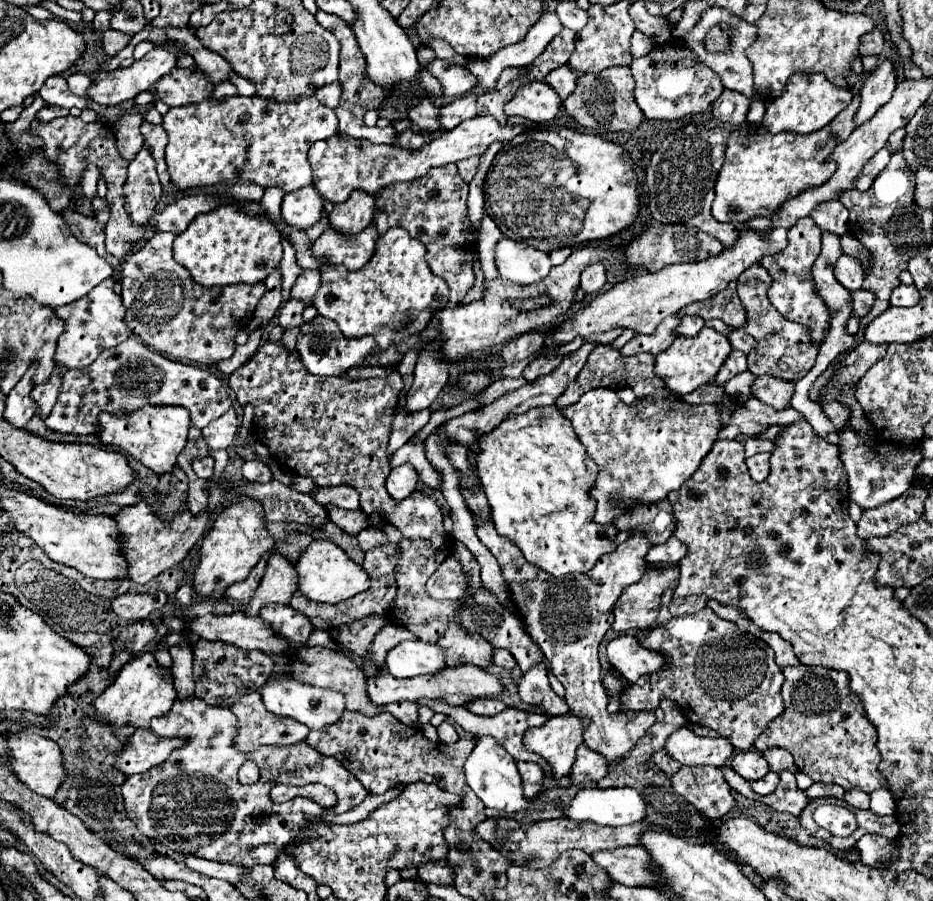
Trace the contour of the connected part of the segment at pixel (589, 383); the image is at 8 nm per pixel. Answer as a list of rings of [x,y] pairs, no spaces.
[[[596,345],[592,349],[592,353],[588,355],[586,365],[578,373],[578,377],[574,379],[574,383],[556,401],[556,407],[572,405],[572,403],[578,401],[578,397],[584,391],[590,391],[590,389],[596,389],[596,387],[608,387],[608,389],[622,389],[622,387],[626,387],[628,385],[628,377],[634,377],[638,365],[646,365],[646,393],[652,393],[654,389],[664,387],[664,379],[656,377],[656,373],[654,373],[654,355],[652,353],[638,353],[638,355],[632,355],[632,357],[624,357],[620,353],[620,349],[614,349],[612,345]]]

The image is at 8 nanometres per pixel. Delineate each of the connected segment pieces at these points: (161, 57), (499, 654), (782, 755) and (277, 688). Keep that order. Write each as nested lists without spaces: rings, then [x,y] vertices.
[[[168,41],[164,47],[154,47],[140,61],[136,61],[134,65],[130,65],[126,69],[114,69],[110,73],[100,73],[92,81],[92,85],[88,89],[88,97],[96,103],[102,103],[102,105],[116,105],[116,103],[122,103],[126,99],[134,99],[138,93],[148,91],[152,85],[156,85],[166,73],[170,73],[176,67],[178,53],[184,53],[184,47],[176,45],[174,41]]]
[[[494,649],[492,663],[494,663],[496,667],[502,667],[502,669],[512,669],[512,667],[516,665],[514,657],[510,655],[510,651],[504,651],[504,649]]]
[[[768,749],[768,751],[764,751],[762,755],[764,755],[764,759],[768,761],[770,771],[774,771],[774,773],[778,773],[778,775],[780,775],[784,769],[786,769],[786,771],[792,771],[792,773],[798,771],[796,765],[794,765],[792,755],[790,755],[788,751],[784,751],[784,749]]]
[[[282,675],[282,677],[272,679],[266,687],[260,689],[260,693],[262,693],[262,701],[264,701],[264,705],[266,705],[268,711],[272,711],[276,715],[294,717],[296,721],[306,723],[310,729],[322,729],[324,725],[338,721],[340,715],[342,715],[342,711],[346,709],[344,695],[328,691],[328,689],[318,689],[318,687],[302,685],[302,683],[298,683],[290,675]]]

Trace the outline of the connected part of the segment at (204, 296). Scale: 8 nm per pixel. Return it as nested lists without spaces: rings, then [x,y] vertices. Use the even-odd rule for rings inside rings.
[[[154,233],[142,249],[126,257],[120,279],[126,307],[124,323],[132,329],[134,339],[164,353],[164,357],[216,365],[234,353],[234,335],[250,325],[252,313],[266,293],[266,285],[264,281],[260,285],[228,287],[204,287],[196,283],[172,257],[174,237],[174,233]]]

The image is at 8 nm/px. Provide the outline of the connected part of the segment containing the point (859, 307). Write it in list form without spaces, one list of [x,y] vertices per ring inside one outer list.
[[[858,289],[852,293],[852,309],[854,309],[854,315],[858,317],[864,317],[872,307],[874,307],[874,293],[868,291],[868,289]]]

